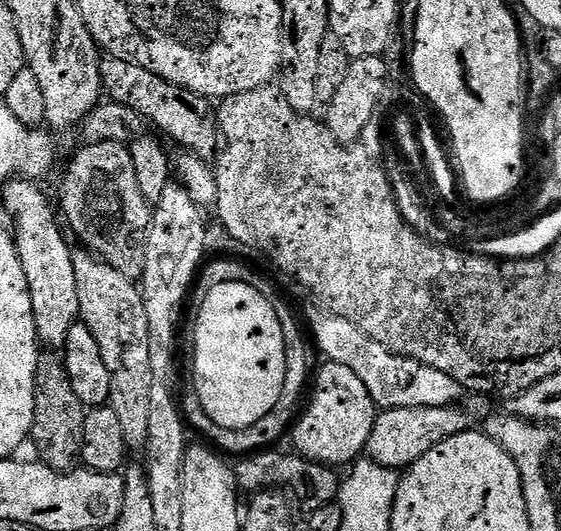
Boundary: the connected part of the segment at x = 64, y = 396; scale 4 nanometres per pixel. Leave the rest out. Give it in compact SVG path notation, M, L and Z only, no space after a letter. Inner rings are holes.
M42 353L38 357L36 373L36 405L34 424L30 430L32 443L38 446L41 462L58 471L69 471L79 466L84 445L84 425L87 408L76 397L72 381L66 372L66 364L54 353ZM50 354L50 355L46 355Z

